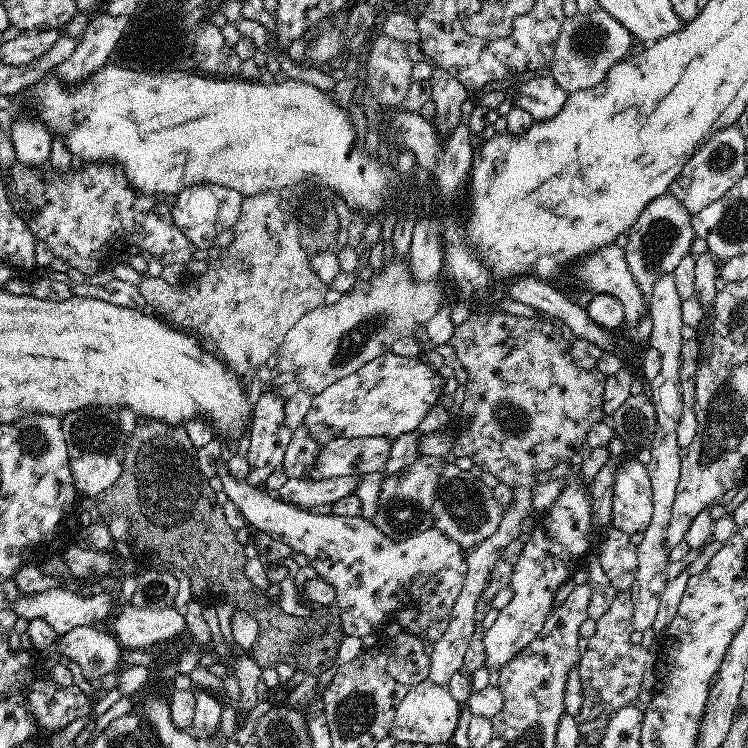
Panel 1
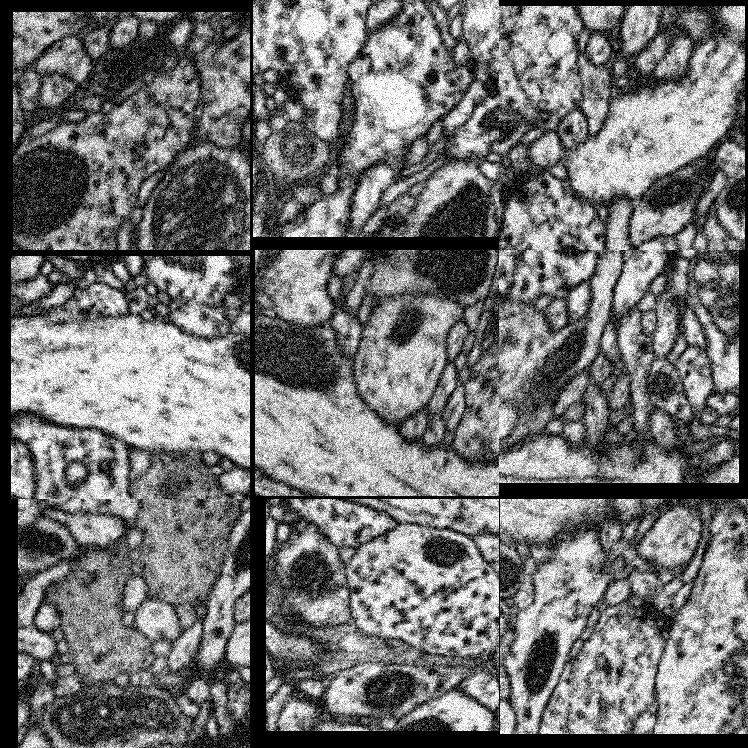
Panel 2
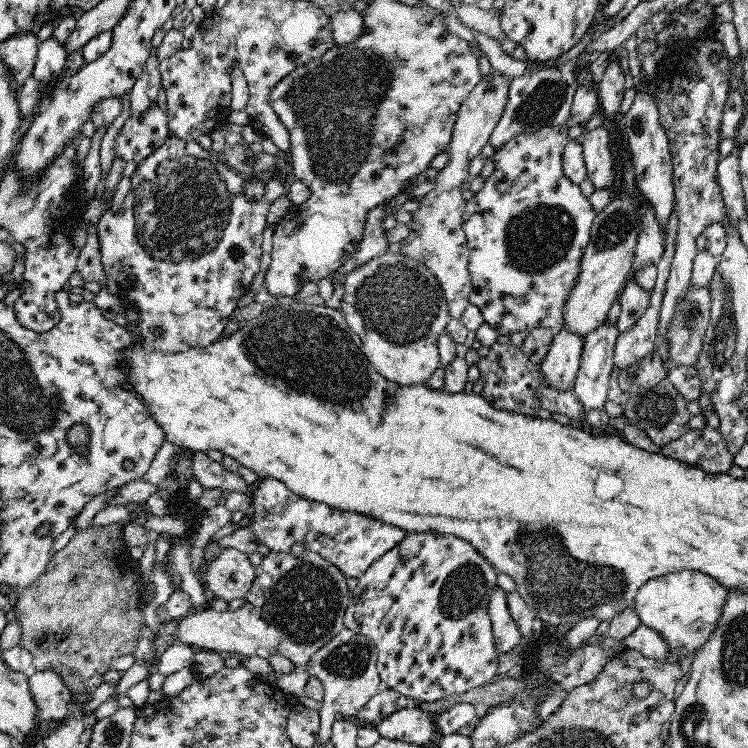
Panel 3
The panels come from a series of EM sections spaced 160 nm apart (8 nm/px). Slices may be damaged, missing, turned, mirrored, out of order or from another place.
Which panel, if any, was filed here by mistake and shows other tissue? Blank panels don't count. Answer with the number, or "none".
none

